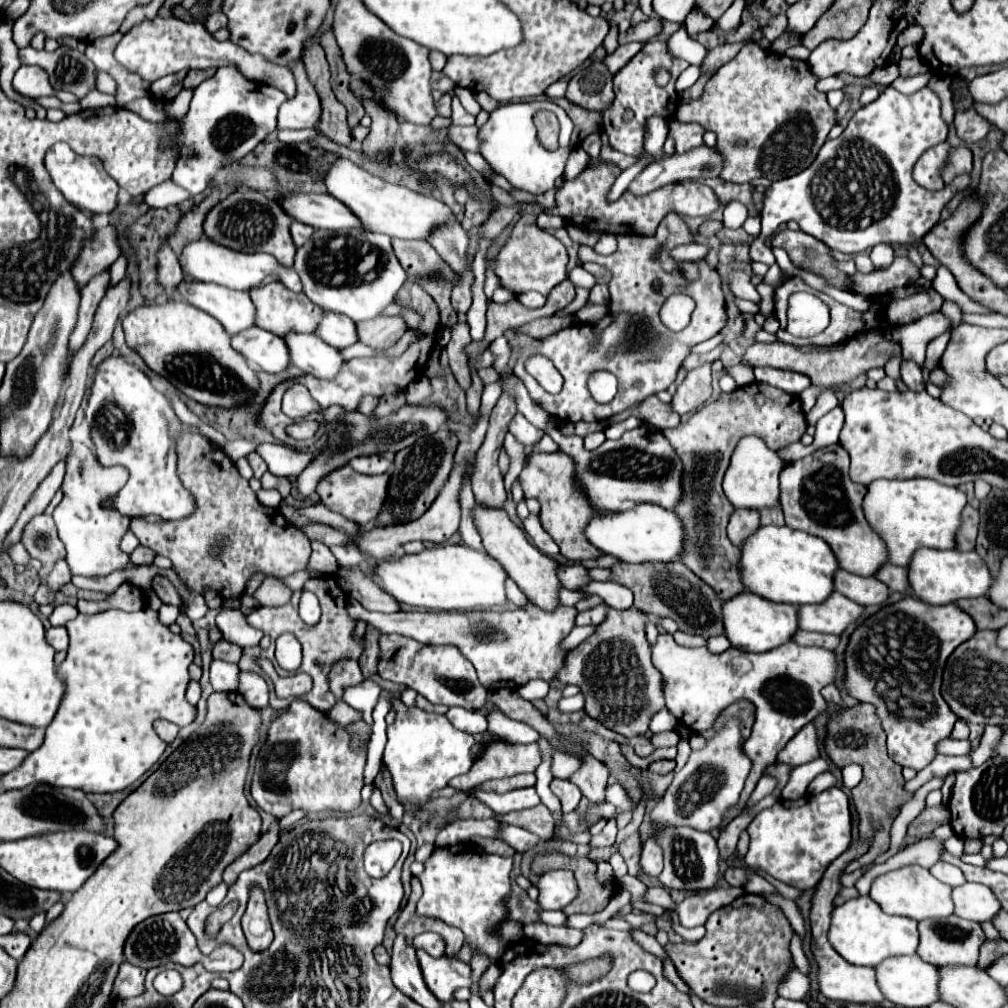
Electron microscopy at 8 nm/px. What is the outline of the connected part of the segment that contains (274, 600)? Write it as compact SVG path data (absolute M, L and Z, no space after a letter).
M267 578L259 588L257 592L253 594L255 598L259 598L261 606L283 606L291 600L291 590L281 582L281 580L275 580L275 578Z

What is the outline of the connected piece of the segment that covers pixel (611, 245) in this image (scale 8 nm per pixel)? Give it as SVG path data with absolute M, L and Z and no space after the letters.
M601 234L601 240L595 244L595 250L599 254L611 254L617 248L617 236L613 234Z

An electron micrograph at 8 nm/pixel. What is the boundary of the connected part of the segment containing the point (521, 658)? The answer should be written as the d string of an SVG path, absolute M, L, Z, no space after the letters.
M347 598L347 612L353 620L363 620L379 632L409 636L423 644L451 644L475 666L481 686L497 688L503 682L513 682L523 686L529 680L541 678L553 682L557 672L565 664L569 650L561 648L561 642L569 636L575 626L577 610L571 606L557 606L553 612L545 612L527 600L525 606L517 610L471 610L471 612L417 612L399 610L393 614L369 612L353 598Z

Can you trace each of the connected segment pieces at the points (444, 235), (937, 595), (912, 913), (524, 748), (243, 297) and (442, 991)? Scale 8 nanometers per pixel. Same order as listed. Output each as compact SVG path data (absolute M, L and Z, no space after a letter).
M449 220L445 226L435 228L427 242L437 250L437 254L457 272L461 274L467 266L465 250L467 250L467 232L455 220Z
M923 548L913 554L909 562L909 588L915 598L927 602L931 606L951 604L961 598L977 598L985 596L993 576L989 574L985 562L975 552L961 552L961 550L931 550Z
M911 864L903 866L899 870L885 872L877 876L871 884L869 896L887 912L887 914L897 914L897 916L909 916L913 920L923 920L923 918L941 918L941 916L951 916L953 906L951 906L951 886L939 882L931 872L923 866Z
M491 740L483 746L473 768L449 782L457 790L469 790L491 778L505 778L523 772L535 772L541 764L539 748L535 744L509 744L505 740Z
M181 282L177 292L195 308L221 322L227 334L255 324L255 306L247 292L237 292L213 282Z
M415 950L423 980L439 1002L449 1002L457 988L471 986L471 968L459 958L431 958L425 950Z

